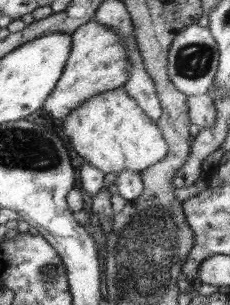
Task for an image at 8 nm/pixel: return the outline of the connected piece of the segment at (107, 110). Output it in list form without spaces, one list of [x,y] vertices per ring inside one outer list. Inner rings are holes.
[[[123,87],[101,93],[72,110],[63,120],[63,130],[83,161],[109,177],[125,170],[141,173],[161,163],[171,152],[163,130]]]

